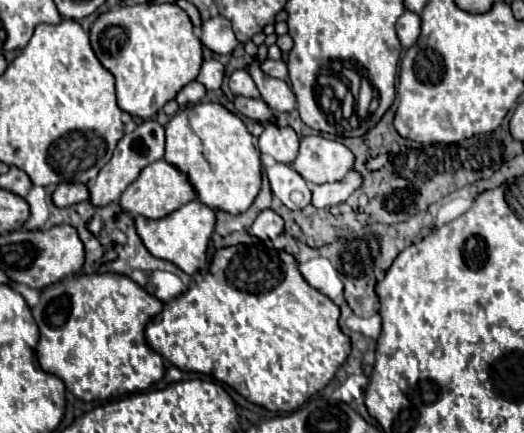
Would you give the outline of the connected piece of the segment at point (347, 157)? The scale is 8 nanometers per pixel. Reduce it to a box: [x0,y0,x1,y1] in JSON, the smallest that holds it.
[292,136,354,186]

